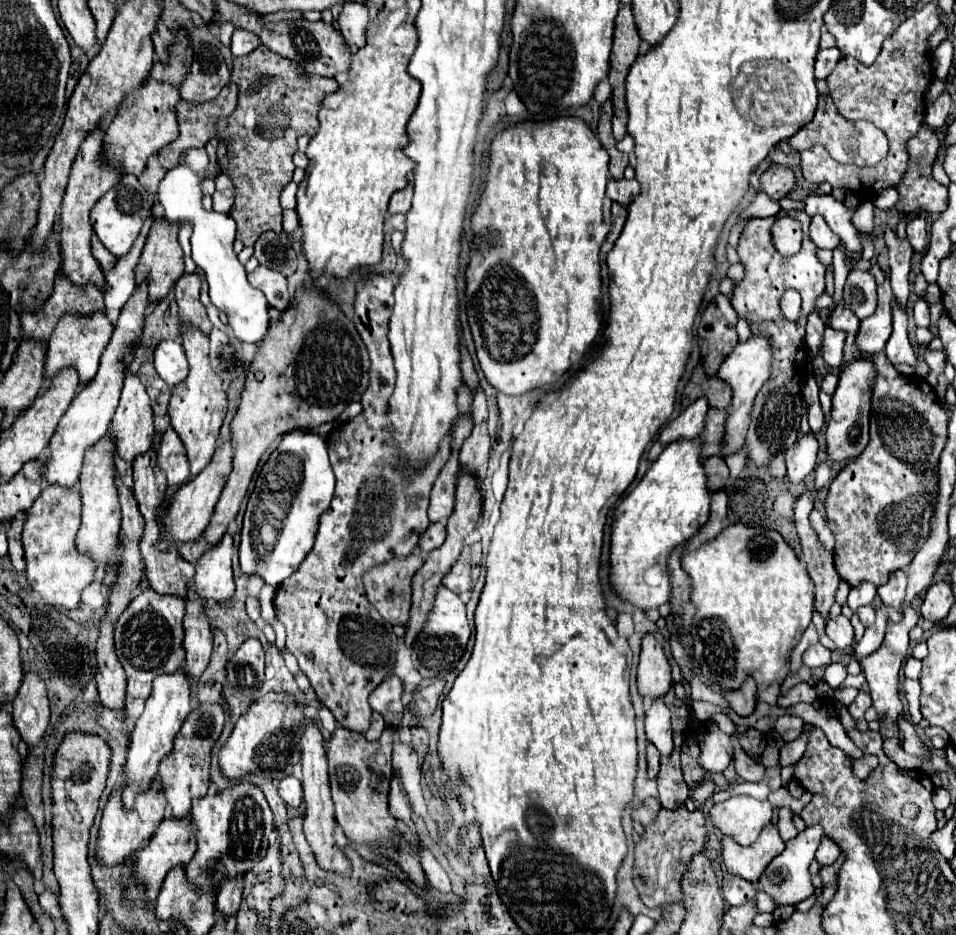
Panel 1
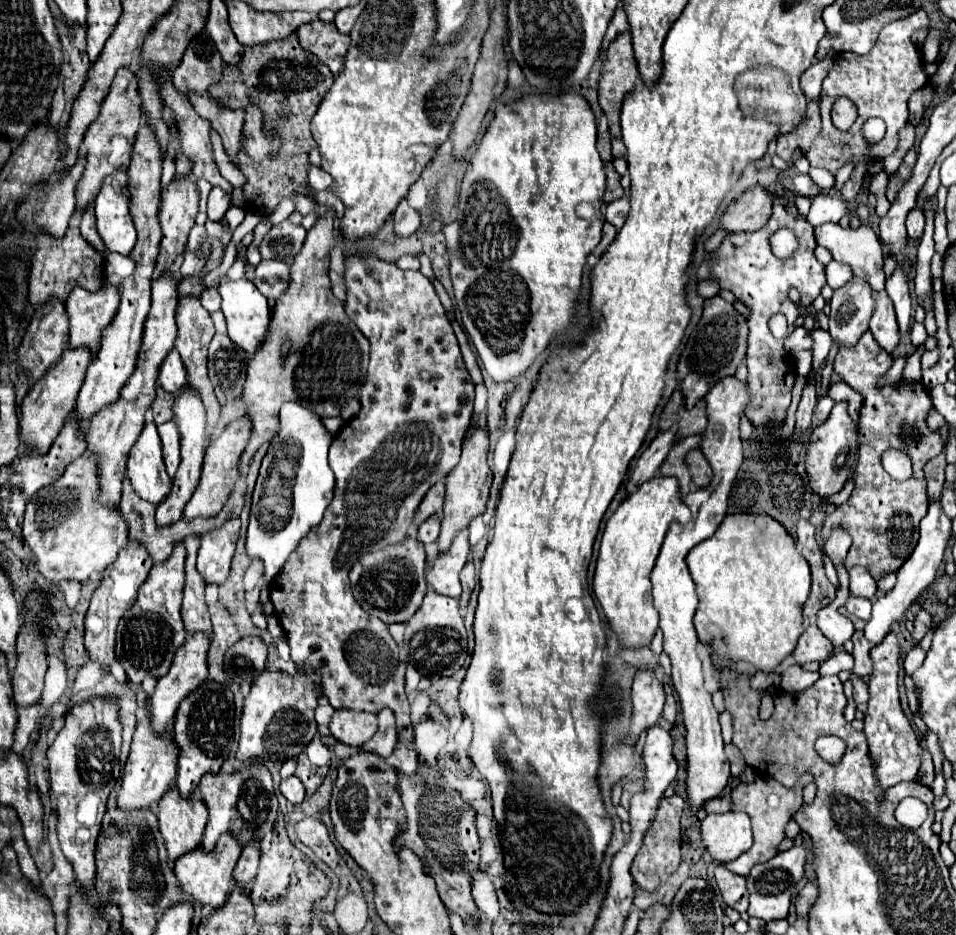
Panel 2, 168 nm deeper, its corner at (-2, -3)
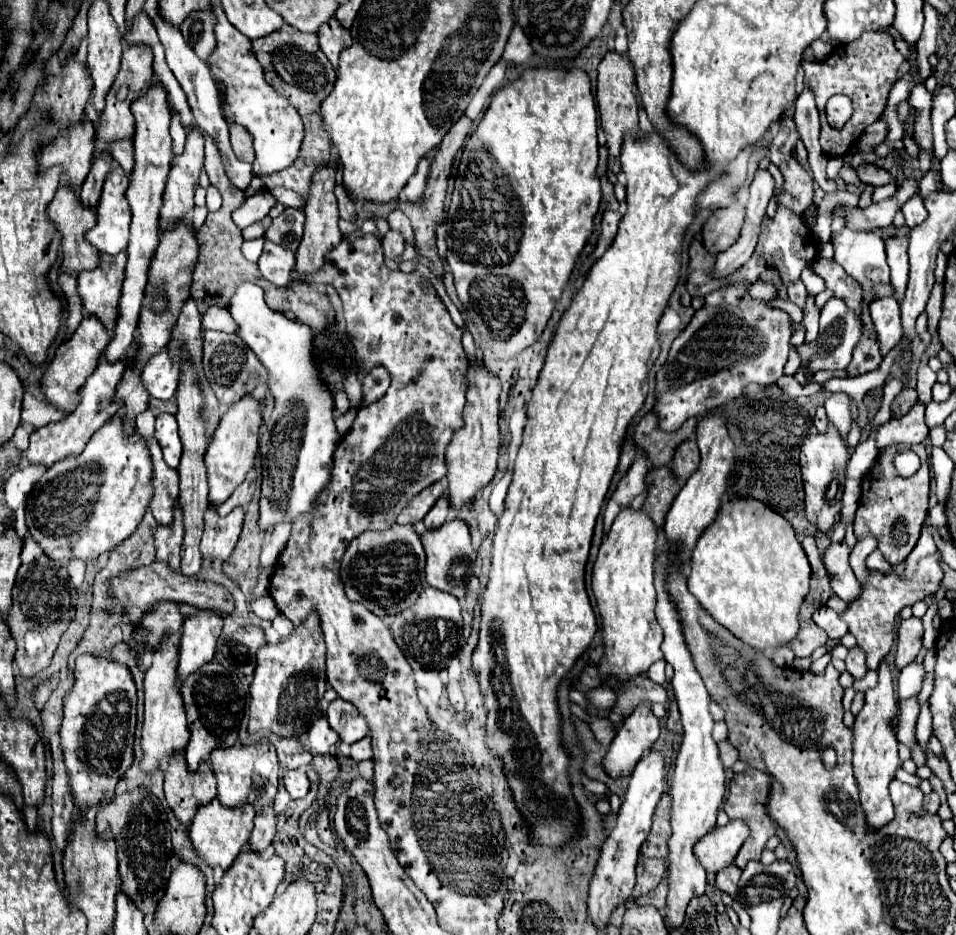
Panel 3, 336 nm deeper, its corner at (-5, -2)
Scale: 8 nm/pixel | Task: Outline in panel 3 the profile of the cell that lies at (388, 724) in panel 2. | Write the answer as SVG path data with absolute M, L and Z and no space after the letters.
M366 735L364 739L360 739L358 743L354 743L350 747L350 757L356 761L364 761L364 759L372 759L372 739Z

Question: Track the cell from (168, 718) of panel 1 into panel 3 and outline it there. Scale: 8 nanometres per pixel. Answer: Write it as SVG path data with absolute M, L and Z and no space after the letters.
M198 611L196 615L186 617L178 655L178 681L184 681L186 675L192 675L200 665L214 659L222 623L222 617L214 611Z

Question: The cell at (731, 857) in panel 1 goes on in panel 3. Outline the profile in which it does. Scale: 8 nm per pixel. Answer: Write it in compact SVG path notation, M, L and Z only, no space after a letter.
M748 767L742 775L736 775L730 781L730 789L728 789L728 795L726 795L726 801L724 801L724 811L728 813L730 819L742 819L750 827L750 837L744 841L742 849L738 851L738 855L734 859L734 865L738 865L740 869L744 869L746 863L752 861L752 859L758 861L764 847L766 847L766 841L776 833L778 825L776 825L776 821L772 821L772 817L768 815L768 809L766 809L770 787L772 787L772 781L768 779L768 775L764 775L762 771L752 769L752 767Z

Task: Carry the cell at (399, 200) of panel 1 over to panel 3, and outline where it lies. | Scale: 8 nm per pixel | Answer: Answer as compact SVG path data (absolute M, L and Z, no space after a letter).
M390 229L386 235L384 235L384 239L382 239L382 247L384 247L384 255L386 257L390 257L390 259L398 259L400 257L400 253L404 251L404 237L402 237L402 233L400 231L394 231L394 229Z

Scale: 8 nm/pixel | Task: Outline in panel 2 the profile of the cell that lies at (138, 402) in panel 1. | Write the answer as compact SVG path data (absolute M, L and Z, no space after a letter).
M153 422L145 424L139 440L131 448L127 462L127 476L135 492L151 504L159 504L171 492L173 482L165 472L161 442L157 426Z

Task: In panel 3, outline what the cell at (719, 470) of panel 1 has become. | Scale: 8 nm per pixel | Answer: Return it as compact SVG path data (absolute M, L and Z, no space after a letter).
M690 439L690 441L684 441L676 453L674 453L674 459L670 461L670 469L674 475L678 475L680 479L688 479L700 465L700 453L698 453L698 447L696 447L696 441Z

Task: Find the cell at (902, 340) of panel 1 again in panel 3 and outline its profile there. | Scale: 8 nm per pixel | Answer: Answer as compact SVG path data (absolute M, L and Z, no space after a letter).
M892 237L886 241L886 255L890 265L890 283L894 289L894 299L900 303L908 285L908 239Z

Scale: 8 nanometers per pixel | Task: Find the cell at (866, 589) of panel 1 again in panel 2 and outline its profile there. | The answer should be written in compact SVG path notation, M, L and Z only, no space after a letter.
M863 566L851 568L849 578L851 578L851 586L849 586L851 594L855 594L855 596L865 596L865 598L869 598L869 600L875 596L875 592L877 592L877 582L875 582L873 576L867 572L867 568L863 568Z

